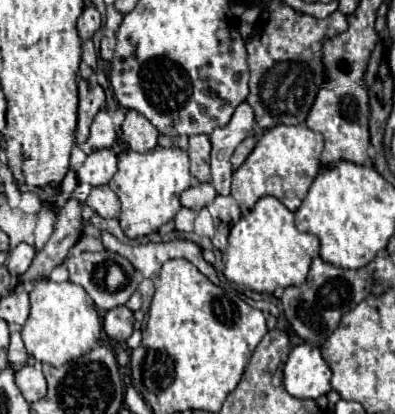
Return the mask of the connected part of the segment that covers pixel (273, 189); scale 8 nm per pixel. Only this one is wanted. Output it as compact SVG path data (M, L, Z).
M306 124L298 126L274 126L266 130L252 154L244 164L232 174L232 198L238 202L242 216L246 216L262 196L276 196L288 210L298 210L304 196L308 194L310 184L320 172L320 154L324 148L324 138L320 132L310 130Z

